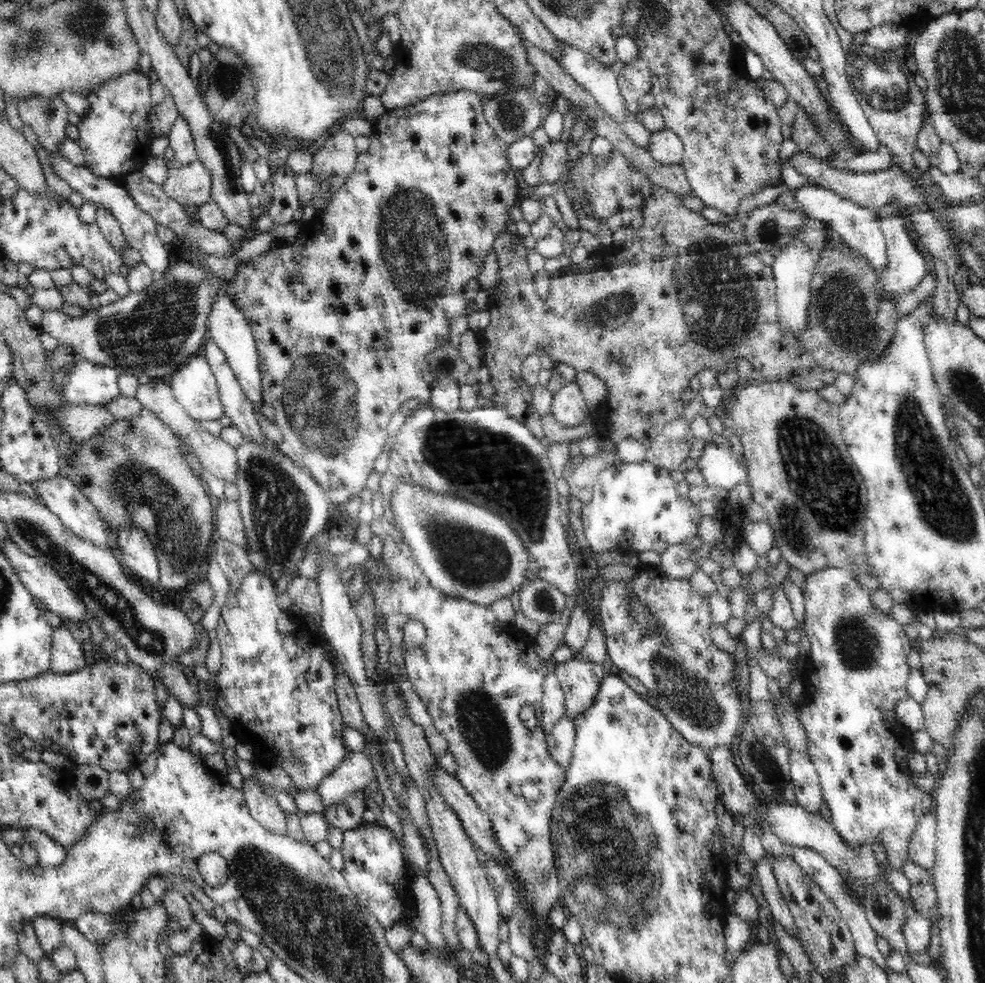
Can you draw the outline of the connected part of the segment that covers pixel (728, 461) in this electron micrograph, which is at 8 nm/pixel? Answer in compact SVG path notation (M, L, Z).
M712 443L706 444L697 466L708 486L721 486L729 491L748 482L749 466L742 454L724 450Z

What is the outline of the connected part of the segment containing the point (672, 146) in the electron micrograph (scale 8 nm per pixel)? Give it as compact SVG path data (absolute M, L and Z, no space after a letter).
M666 128L651 134L647 150L660 164L680 165L683 159L681 138L673 130Z

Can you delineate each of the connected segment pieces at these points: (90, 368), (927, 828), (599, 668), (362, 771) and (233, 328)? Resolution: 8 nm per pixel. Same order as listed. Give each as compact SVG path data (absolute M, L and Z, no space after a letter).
M76 360L68 380L62 394L66 404L106 405L120 396L118 371L109 366Z
M926 812L920 820L909 842L908 856L910 861L922 867L929 874L933 870L937 836L937 818L933 812Z
M570 657L556 666L555 674L564 689L564 716L573 719L596 698L602 680L608 674L608 667L588 659Z
M367 751L348 753L344 762L338 765L317 786L324 808L343 803L350 794L364 791L366 786L375 779L370 757Z
M224 287L218 290L218 294L214 298L214 304L212 305L212 310L210 310L207 325L207 338L216 343L226 355L232 372L237 376L236 381L238 381L238 385L244 390L244 395L252 403L254 409L263 409L263 387L255 338L248 321L244 318L242 312L239 311L239 307L227 296Z

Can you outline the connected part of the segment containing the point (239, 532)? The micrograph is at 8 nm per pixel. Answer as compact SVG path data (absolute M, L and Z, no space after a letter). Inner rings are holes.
M225 497L220 499L215 507L216 538L228 540L245 549L245 525L240 509L236 506L236 501Z

